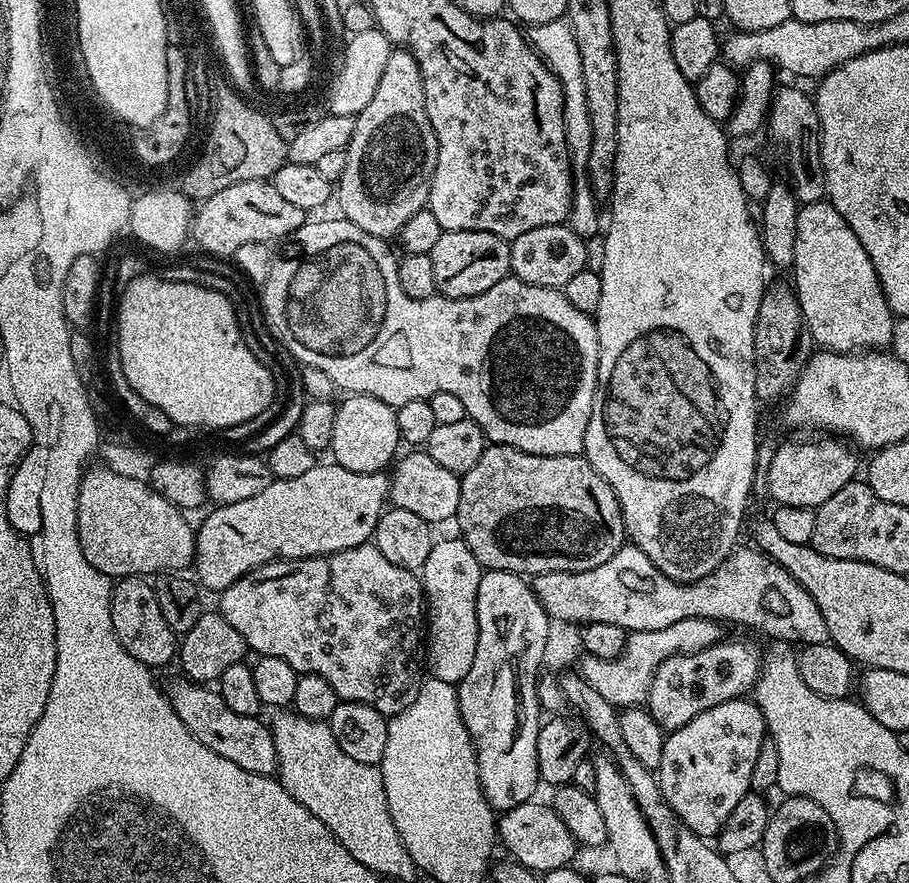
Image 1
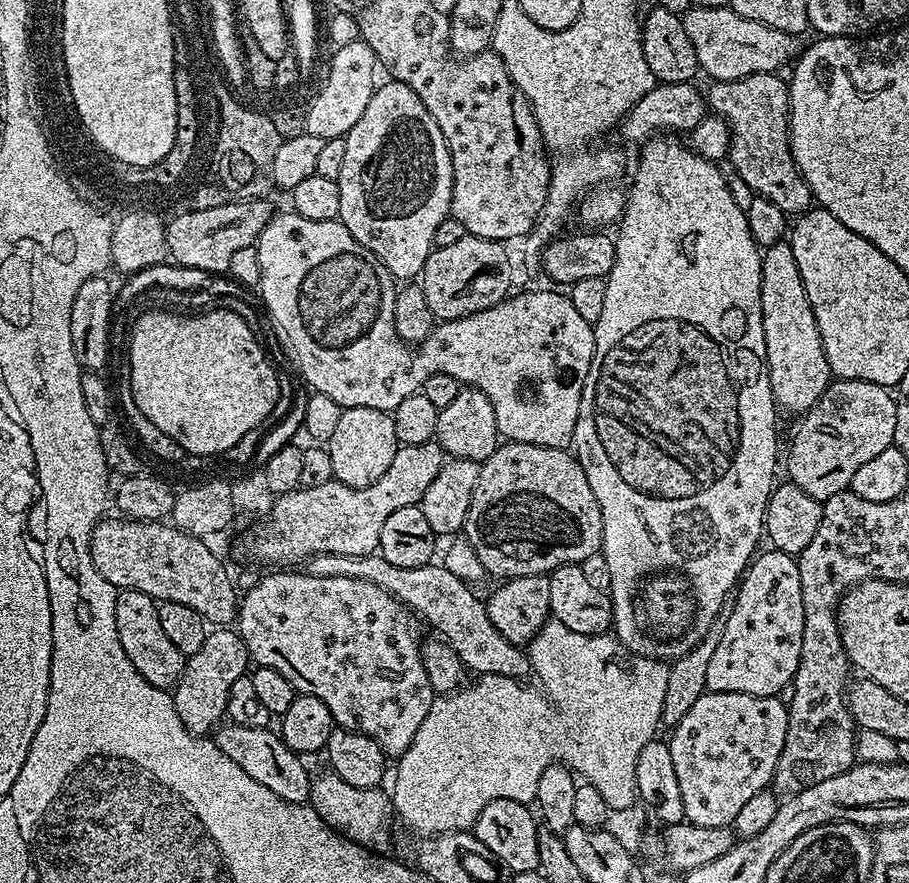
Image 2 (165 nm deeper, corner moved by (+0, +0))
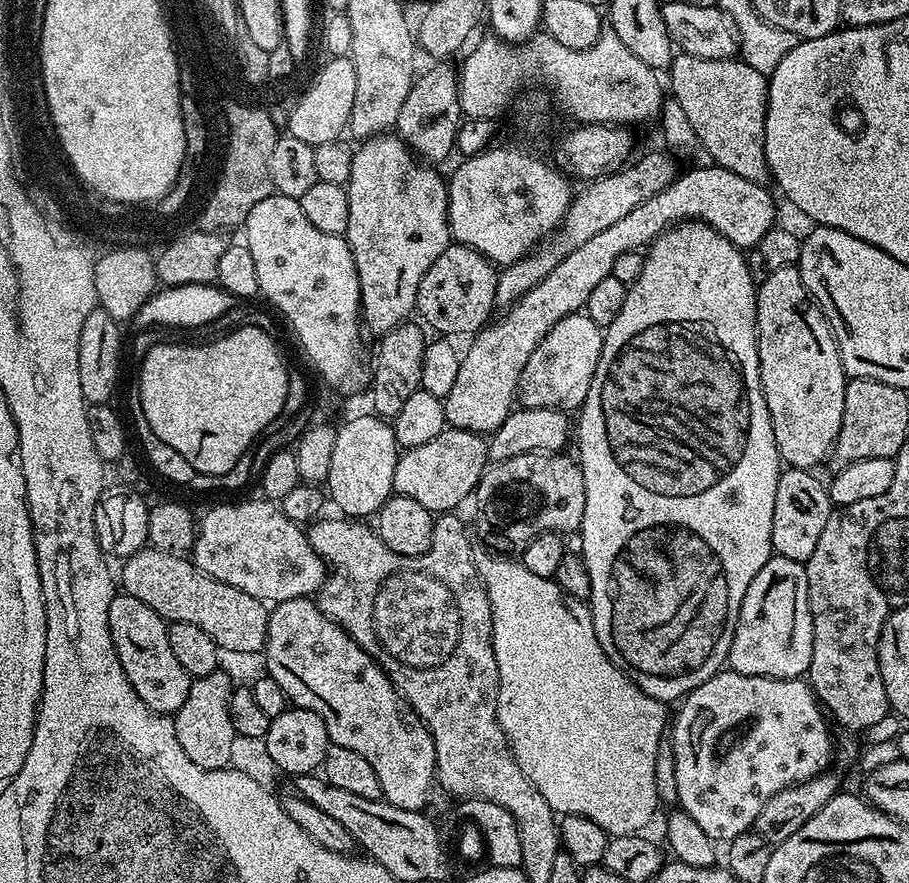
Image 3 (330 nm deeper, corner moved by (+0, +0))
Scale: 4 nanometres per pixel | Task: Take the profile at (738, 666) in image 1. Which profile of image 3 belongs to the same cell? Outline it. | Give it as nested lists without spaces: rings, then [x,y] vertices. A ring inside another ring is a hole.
[[[774,554],[766,566],[754,574],[754,582],[746,586],[746,598],[742,598],[742,610],[738,610],[738,622],[730,642],[727,667],[738,674],[794,680],[807,673],[810,654],[814,654],[814,630],[804,564]]]

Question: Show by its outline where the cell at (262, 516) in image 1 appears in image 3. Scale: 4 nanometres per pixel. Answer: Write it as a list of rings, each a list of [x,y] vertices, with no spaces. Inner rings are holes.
[[[444,427],[431,442],[403,449],[396,457],[393,493],[414,498],[433,514],[448,514],[471,497],[489,467],[488,440],[481,433]]]

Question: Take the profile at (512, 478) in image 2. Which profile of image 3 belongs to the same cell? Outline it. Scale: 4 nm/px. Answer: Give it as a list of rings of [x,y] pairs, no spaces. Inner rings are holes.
[[[527,452],[493,463],[480,479],[475,500],[474,532],[481,545],[497,554],[520,554],[538,534],[579,529],[586,510],[586,482],[579,463],[568,454]]]

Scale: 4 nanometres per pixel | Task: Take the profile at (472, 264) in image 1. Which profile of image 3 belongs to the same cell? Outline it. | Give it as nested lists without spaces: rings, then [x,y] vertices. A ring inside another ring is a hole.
[[[455,242],[449,243],[448,248],[442,250],[442,254],[438,254],[438,258],[434,258],[430,270],[426,270],[426,274],[418,286],[416,312],[418,316],[421,316],[419,319],[423,321],[429,329],[432,327],[433,330],[436,331],[433,333],[443,334],[448,338],[457,338],[456,336],[462,335],[463,332],[468,332],[467,334],[479,332],[485,324],[489,323],[490,317],[493,315],[492,308],[495,309],[497,307],[497,275],[497,269],[494,267],[492,261],[487,260],[482,254],[478,254],[478,250],[467,248],[464,244],[457,244]]]

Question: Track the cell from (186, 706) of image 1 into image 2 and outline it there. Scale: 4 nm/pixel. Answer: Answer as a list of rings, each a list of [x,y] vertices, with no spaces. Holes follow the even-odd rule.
[[[224,722],[215,729],[214,743],[223,750],[234,762],[238,762],[238,766],[242,766],[242,770],[246,770],[246,774],[250,774],[250,778],[254,778],[256,782],[262,782],[262,786],[266,786],[268,790],[274,790],[282,799],[291,804],[308,804],[312,795],[312,780],[308,772],[304,769],[301,757],[294,750],[290,750],[290,746],[286,746],[284,741],[271,727],[255,728],[246,724],[236,724],[233,722]]]

